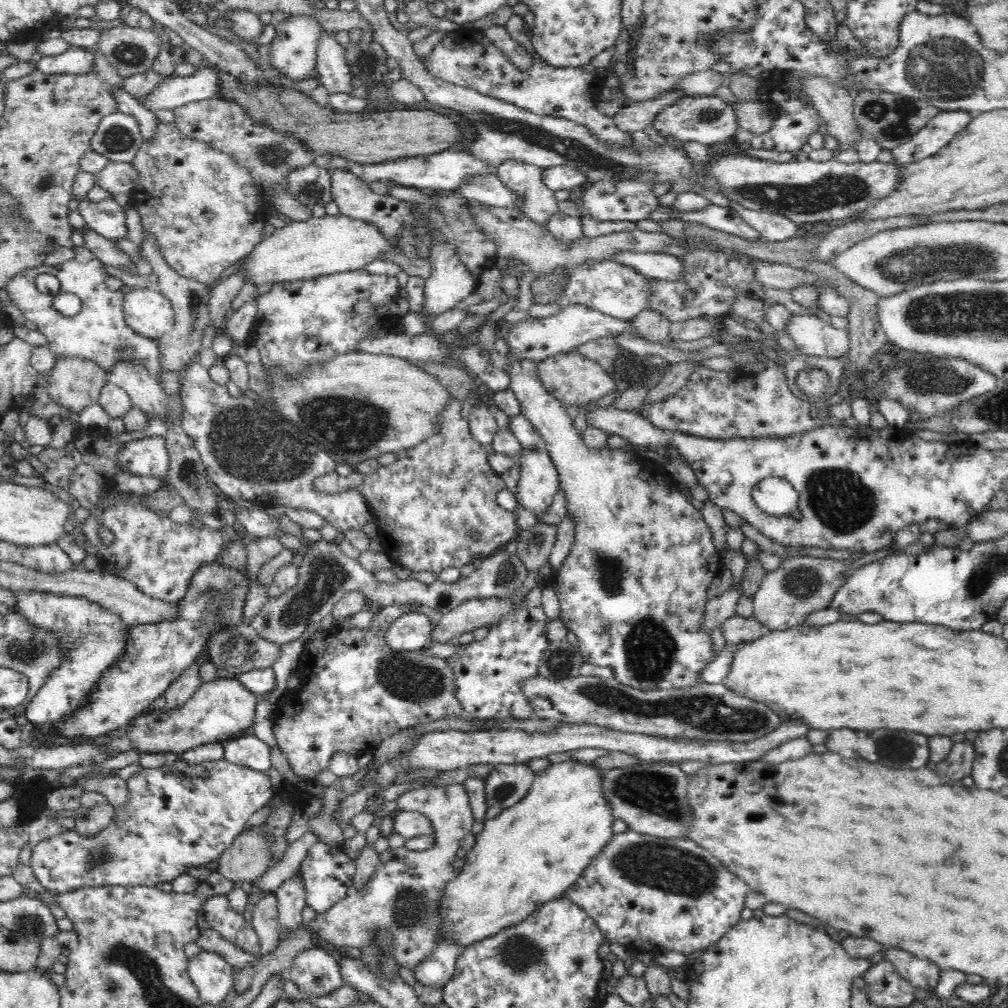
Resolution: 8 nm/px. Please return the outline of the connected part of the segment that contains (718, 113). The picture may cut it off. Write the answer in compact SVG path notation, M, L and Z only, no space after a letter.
M717 95L714 96L688 96L679 98L672 106L664 108L658 118L654 120L653 127L664 138L675 138L682 142L698 142L702 146L709 146L719 142L732 141L736 134L738 119L733 104L726 104Z

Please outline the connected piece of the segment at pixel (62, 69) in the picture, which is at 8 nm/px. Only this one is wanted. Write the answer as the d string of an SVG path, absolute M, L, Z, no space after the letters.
M70 46L63 54L44 56L36 70L53 75L88 74L94 70L94 56L94 50Z

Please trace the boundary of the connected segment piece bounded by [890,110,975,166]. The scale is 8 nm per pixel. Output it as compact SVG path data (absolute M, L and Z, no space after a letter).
M941 111L908 142L892 148L894 162L912 164L939 153L975 116L968 111Z

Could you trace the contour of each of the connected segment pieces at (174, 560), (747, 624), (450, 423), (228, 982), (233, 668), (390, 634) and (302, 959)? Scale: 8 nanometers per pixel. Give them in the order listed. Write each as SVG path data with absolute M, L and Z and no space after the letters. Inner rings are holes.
M120 494L120 502L108 507L100 516L83 522L79 530L96 546L100 554L101 572L113 574L134 584L143 594L168 603L182 601L188 593L190 580L204 564L219 560L222 552L222 532L204 528L191 528L187 524L172 522L169 514L159 514L143 505L136 494ZM106 527L116 538L111 545L104 545L100 528Z
M735 614L723 622L721 631L725 642L728 644L739 644L766 636L772 630L753 616L746 618Z
M450 397L448 404L439 414L439 427L432 436L420 444L398 452L396 462L389 466L379 466L374 474L351 474L339 476L334 470L314 480L316 493L338 495L356 489L364 496L370 511L376 518L378 537L381 539L383 552L389 556L392 563L410 568L416 572L427 570L442 572L446 568L460 568L472 563L472 558L478 561L488 558L494 551L503 549L512 539L517 539L518 526L515 512L504 510L497 504L497 494L506 489L506 484L500 475L496 475L490 467L489 452L472 436L469 421L460 415L462 403L456 397Z
M201 951L188 962L188 975L198 988L200 1000L218 1007L232 992L234 967L216 952Z
M249 621L241 625L216 631L205 644L209 662L220 670L220 676L236 678L237 675L254 669L271 667L280 658L280 647L275 642L259 637Z
M406 613L393 620L386 633L387 645L396 651L421 650L430 644L432 626L423 614Z
M320 948L300 952L287 975L302 993L310 997L321 998L344 986L338 960Z

